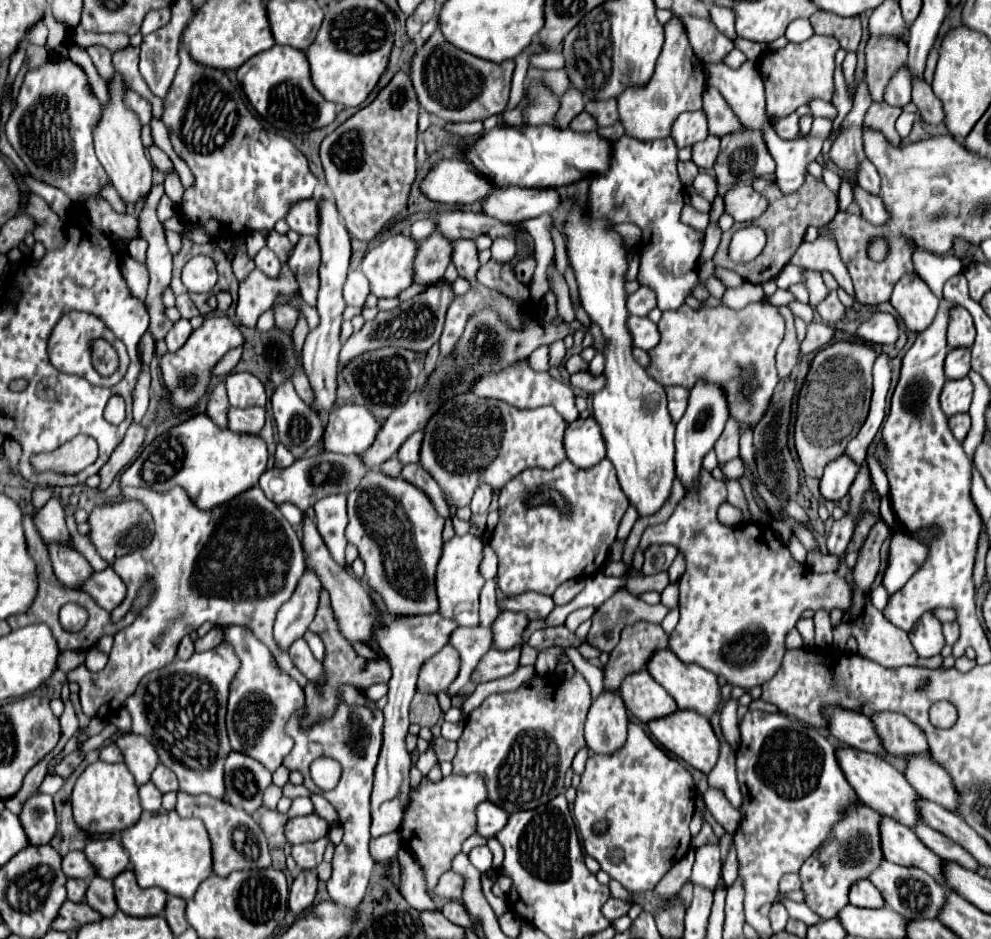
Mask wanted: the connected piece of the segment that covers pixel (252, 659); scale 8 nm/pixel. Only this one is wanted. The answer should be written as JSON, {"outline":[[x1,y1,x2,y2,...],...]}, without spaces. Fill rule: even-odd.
{"outline":[[222,626,222,642,230,644,240,660,240,668,230,684,230,698,228,698,228,712,226,712,226,728,232,750,244,752,254,760,260,760,270,772,274,772,282,758,292,750,292,738,284,736,284,724,288,716,304,706,304,690,296,680,288,674,280,672,272,652,260,644,240,626]]}

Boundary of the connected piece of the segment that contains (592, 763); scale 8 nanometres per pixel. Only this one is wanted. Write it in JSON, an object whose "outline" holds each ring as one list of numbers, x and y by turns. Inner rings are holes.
{"outline":[[630,724,628,740,620,752,614,756,594,754,586,762,572,813,586,854,596,858,602,870,630,894,642,894,650,892,688,854,692,838,688,824,694,802,696,792,690,772,660,750,638,724],[602,820,608,822,608,828,604,834,596,834,594,824]]}

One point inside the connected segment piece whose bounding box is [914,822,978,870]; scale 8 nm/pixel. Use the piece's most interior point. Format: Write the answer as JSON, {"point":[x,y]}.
{"point":[938,843]}

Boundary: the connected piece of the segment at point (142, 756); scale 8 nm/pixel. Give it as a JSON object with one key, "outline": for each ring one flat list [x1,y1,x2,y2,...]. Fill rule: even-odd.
{"outline":[[128,732,116,740,116,746,120,748,120,752,124,756,124,764,132,772,136,784,140,786,140,784,148,782,152,768,156,768,156,764,158,764,158,756,156,756,156,750,152,748,152,744,148,744,148,740,144,740,144,736,136,736,136,734]]}

